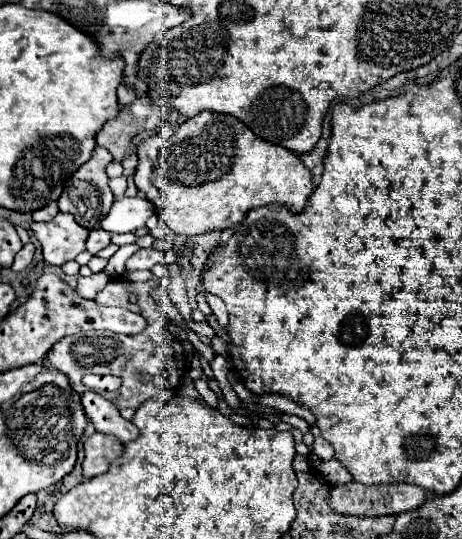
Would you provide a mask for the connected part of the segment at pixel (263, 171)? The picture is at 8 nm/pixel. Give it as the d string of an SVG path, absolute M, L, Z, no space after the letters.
M204 110L180 124L172 138L152 136L140 142L138 158L140 162L134 176L136 188L156 204L160 220L172 232L186 236L232 228L246 216L248 210L268 204L282 204L292 212L300 212L314 190L312 172L302 164L300 156L292 154L292 150L284 146L264 142L238 118L232 118L230 114L210 114L210 110Z

